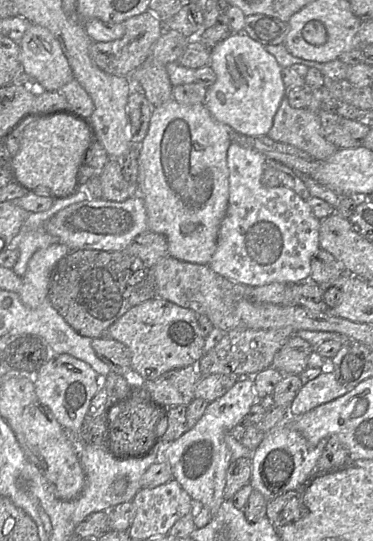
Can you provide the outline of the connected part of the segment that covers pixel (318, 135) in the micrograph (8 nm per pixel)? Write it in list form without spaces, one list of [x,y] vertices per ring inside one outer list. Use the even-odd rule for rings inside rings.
[[[286,97],[276,111],[267,136],[303,150],[319,161],[325,161],[338,149],[326,139],[317,112],[293,108]]]

